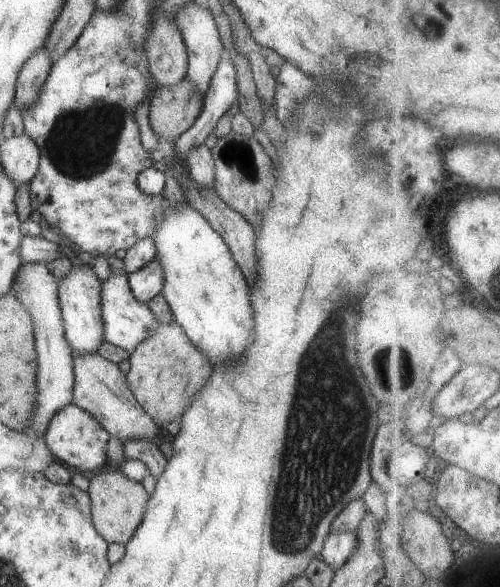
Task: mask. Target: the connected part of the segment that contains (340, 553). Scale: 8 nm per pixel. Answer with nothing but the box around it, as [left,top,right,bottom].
[320,530,358,571]

